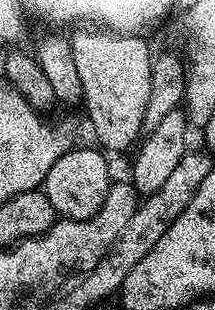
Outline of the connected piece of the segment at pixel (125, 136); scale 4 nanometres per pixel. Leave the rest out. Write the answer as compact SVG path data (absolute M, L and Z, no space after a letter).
M96 26L81 28L84 28L81 32L71 33L70 39L74 50L74 63L78 65L78 78L82 78L82 108L88 111L88 120L92 123L93 134L96 135L95 143L109 153L124 152L128 147L131 149L145 131L144 115L146 102L150 98L150 66L154 53L148 49L147 39L126 36L123 32L101 30Z

